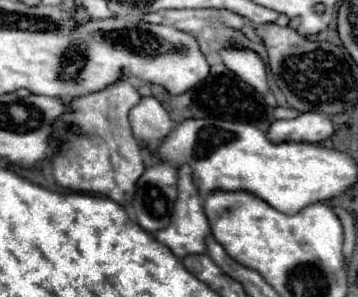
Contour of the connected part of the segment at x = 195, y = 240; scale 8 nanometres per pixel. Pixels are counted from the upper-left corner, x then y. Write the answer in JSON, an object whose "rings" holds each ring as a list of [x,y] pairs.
{"rings":[[[189,166],[179,168],[179,198],[177,210],[173,212],[173,222],[155,234],[155,238],[165,244],[177,258],[191,254],[205,254],[205,236],[209,234],[209,222],[203,212],[201,196],[191,180]]]}

